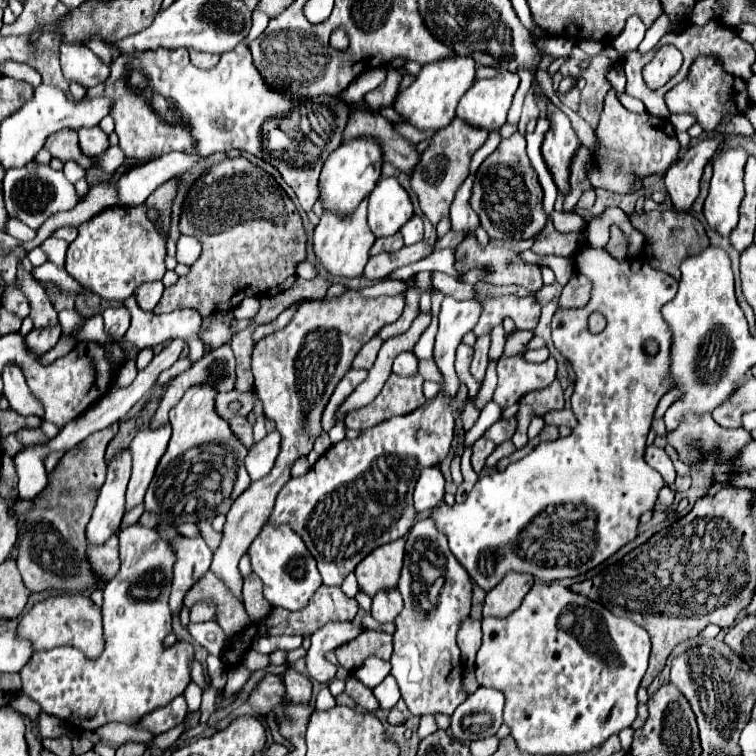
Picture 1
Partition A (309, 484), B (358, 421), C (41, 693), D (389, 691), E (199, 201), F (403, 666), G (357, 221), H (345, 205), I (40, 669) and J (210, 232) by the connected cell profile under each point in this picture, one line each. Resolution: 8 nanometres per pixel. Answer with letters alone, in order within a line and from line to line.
A
B
C I
D
E J
F
G
H

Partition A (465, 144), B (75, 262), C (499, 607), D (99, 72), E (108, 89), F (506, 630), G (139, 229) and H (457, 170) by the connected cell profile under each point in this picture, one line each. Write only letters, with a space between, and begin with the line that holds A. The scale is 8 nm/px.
A H
B G
C
D
E
F

